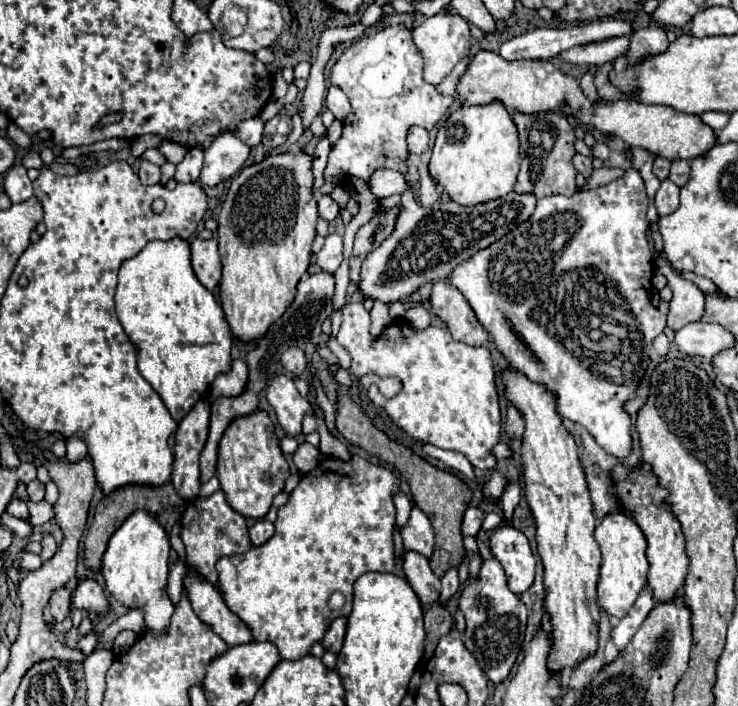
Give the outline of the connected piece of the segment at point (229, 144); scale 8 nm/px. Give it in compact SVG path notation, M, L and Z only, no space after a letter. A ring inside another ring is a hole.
M223 133L205 151L205 163L201 169L203 185L219 185L221 181L239 173L249 157L249 145L245 145L237 135Z

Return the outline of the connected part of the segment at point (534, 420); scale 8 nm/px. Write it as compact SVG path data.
M505 371L505 397L523 411L525 417L525 433L523 433L523 445L521 445L521 457L523 457L523 481L525 481L525 495L531 507L531 513L537 523L537 549L545 565L543 585L545 585L545 597L543 597L543 611L545 611L545 625L551 639L551 649L547 655L547 667L553 673L565 671L567 667L575 669L581 661L595 655L597 643L599 643L599 601L597 601L597 583L599 583L599 569L601 569L601 551L597 541L593 539L595 531L595 515L591 507L591 497L585 481L583 467L579 463L577 445L571 437L571 433L563 427L563 421L557 413L553 395L539 387L537 383L531 383L525 375L517 371Z

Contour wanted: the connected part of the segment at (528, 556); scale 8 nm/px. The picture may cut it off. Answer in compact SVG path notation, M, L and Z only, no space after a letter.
M511 525L497 527L491 533L491 553L505 569L509 589L515 595L525 593L533 585L535 557L527 537Z

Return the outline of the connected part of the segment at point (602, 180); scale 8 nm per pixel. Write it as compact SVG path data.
M601 167L595 169L595 175L591 175L591 179L585 183L583 189L591 189L591 187L599 187L599 185L607 185L619 177L625 175L625 169L617 169L617 167Z

